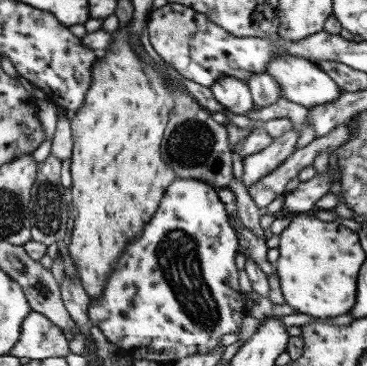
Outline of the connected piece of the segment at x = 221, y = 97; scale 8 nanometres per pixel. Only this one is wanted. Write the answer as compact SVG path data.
M225 75L219 77L210 88L215 99L229 113L246 115L248 111L255 108L252 93L245 81Z

